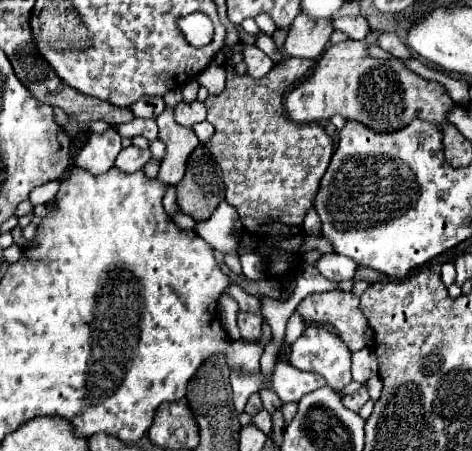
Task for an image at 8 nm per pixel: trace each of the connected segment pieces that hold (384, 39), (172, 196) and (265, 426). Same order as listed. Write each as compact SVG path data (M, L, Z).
M380 33L378 39L376 39L376 45L382 47L384 51L392 53L392 55L398 57L398 59L408 59L408 57L412 57L410 49L398 39L396 33Z
M168 185L168 189L166 189L166 195L164 195L164 209L166 209L168 215L180 213L180 209L178 209L178 205L176 205L176 191L172 189L172 185Z
M266 409L258 411L258 413L252 417L252 423L258 425L258 429L262 429L266 435L270 435L270 431L272 431L272 417L270 417L270 413L268 413Z

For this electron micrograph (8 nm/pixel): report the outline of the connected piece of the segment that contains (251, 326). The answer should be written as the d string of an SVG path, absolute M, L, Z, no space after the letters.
M240 311L238 315L238 327L240 327L240 335L244 341L248 343L260 343L262 337L262 315L250 315Z

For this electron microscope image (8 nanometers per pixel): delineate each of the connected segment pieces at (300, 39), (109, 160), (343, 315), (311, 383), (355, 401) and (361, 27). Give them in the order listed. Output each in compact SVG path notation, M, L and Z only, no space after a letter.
M298 15L286 35L284 53L288 57L318 59L332 35L334 27L330 21L312 21L306 15Z
M110 127L104 133L94 133L78 153L74 163L88 169L94 175L100 175L114 165L114 159L120 153L120 149L120 135L116 133L116 129Z
M312 293L298 305L296 311L300 311L300 315L310 323L332 323L350 351L366 347L368 321L360 311L358 297L354 293Z
M278 359L274 369L274 379L270 381L270 385L276 391L276 395L282 399L282 403L292 403L292 401L300 401L304 395L312 393L314 389L324 387L326 381L316 373L300 371L290 363Z
M364 387L364 389L358 389L354 395L346 395L346 397L342 397L342 401L344 401L344 407L346 409L352 409L354 413L358 413L360 411L360 407L368 401L368 389Z
M362 15L336 19L336 29L350 35L350 39L364 39L370 33L370 25L368 25L366 17L362 17Z

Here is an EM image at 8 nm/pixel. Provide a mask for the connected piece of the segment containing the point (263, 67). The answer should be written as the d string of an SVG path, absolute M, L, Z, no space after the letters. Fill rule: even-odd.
M240 41L240 47L242 47L244 63L246 63L246 75L252 75L258 79L258 77L264 77L272 69L274 61L270 57L266 57L256 45Z

